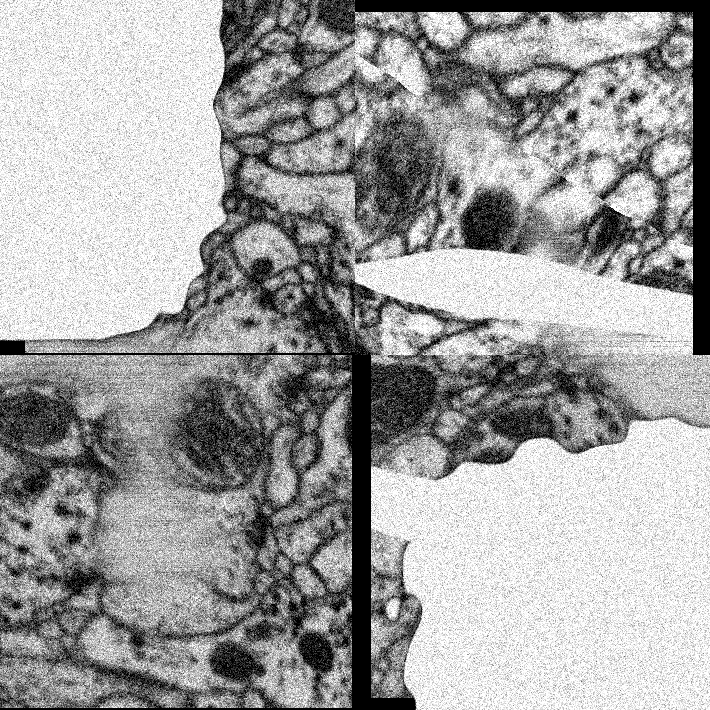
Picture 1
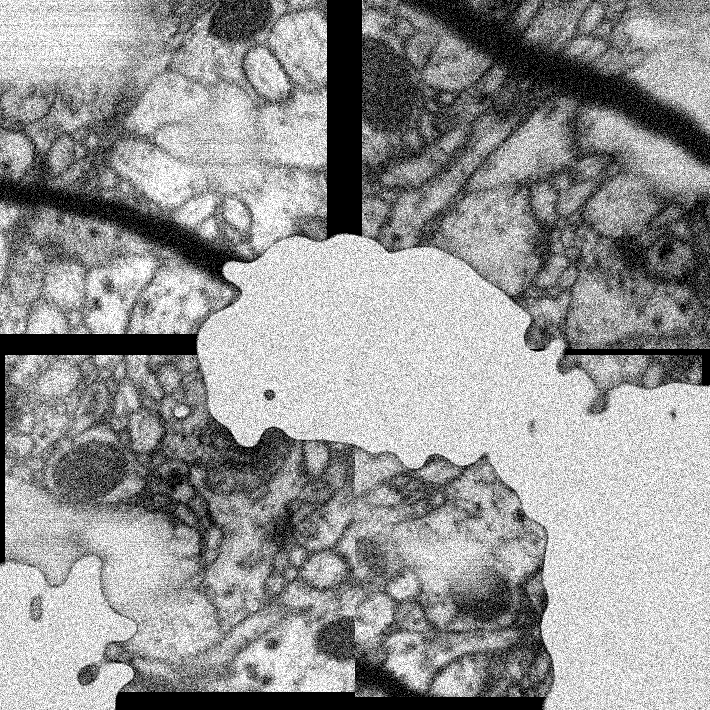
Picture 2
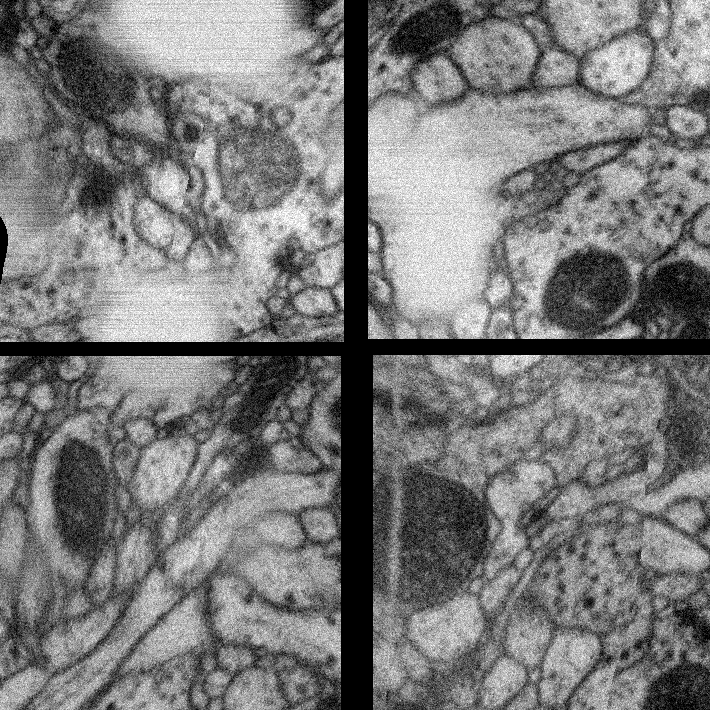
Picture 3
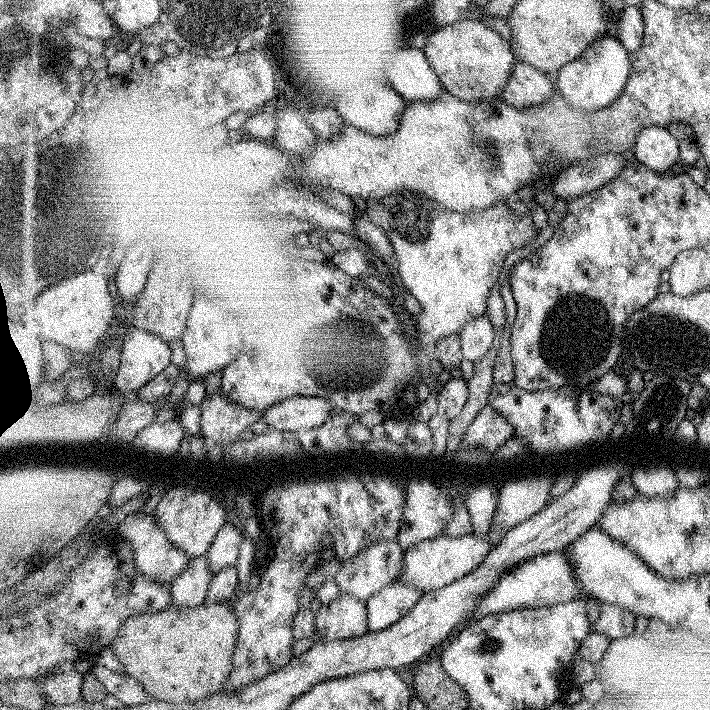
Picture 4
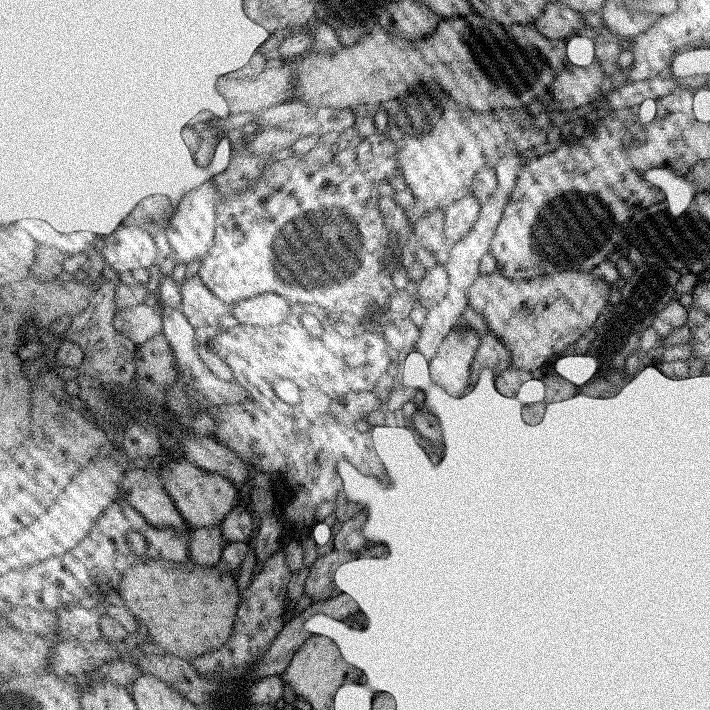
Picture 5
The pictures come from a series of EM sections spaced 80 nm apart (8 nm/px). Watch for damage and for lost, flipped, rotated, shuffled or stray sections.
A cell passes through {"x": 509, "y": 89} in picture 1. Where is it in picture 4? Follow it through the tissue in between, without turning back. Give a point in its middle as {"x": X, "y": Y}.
{"x": 594, "y": 173}

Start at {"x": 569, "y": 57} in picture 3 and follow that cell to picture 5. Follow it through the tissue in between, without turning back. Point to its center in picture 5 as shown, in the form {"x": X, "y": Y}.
{"x": 559, "y": 21}

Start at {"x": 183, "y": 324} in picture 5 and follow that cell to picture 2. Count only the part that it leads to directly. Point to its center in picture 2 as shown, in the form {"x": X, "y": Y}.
{"x": 146, "y": 432}

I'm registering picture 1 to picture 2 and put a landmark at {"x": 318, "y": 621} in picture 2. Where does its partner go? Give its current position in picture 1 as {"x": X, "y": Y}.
{"x": 302, "y": 625}

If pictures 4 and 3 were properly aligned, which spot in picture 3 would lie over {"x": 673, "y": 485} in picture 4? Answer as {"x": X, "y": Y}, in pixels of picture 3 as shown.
{"x": 297, "y": 533}

